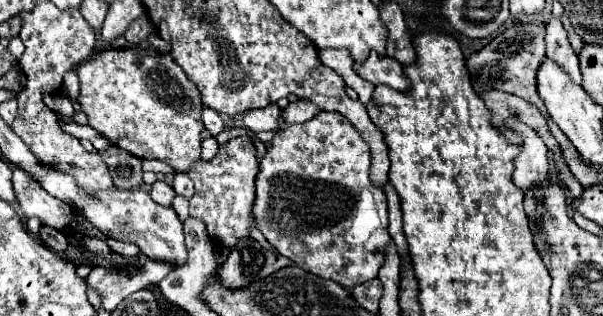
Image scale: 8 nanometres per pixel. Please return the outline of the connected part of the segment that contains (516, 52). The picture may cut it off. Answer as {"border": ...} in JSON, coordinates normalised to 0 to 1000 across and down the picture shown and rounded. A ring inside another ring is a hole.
{"border":[[[879,73],[876,85],[842,85],[836,104],[819,117],[803,155],[783,168],[773,187],[773,212],[779,225],[779,256],[789,294],[826,282],[836,294],[849,294],[856,307],[866,307],[879,332],[886,332],[909,383],[912,402],[919,402],[919,383],[902,345],[902,326],[896,320],[889,294],[889,206],[902,187],[905,142],[902,142],[902,73]]]}

